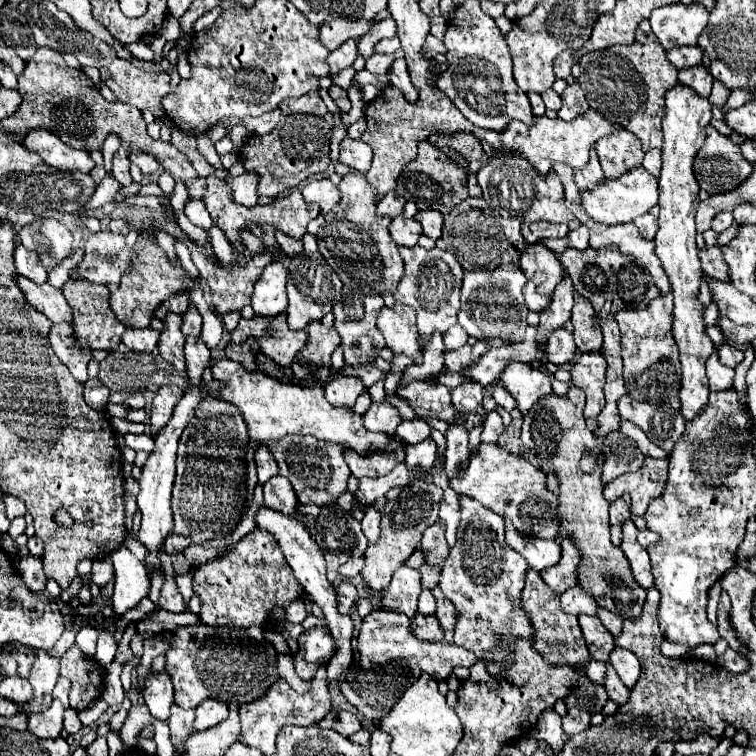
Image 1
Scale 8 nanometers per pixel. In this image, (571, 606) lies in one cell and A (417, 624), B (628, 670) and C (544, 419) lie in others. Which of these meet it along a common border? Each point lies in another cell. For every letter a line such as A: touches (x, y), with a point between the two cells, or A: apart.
A: apart
B: apart
C: touches (590, 593)

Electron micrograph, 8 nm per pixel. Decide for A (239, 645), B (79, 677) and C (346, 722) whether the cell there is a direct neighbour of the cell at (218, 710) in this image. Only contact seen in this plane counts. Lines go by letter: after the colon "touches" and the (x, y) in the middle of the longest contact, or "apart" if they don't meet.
A: touches (213, 698)
B: apart
C: apart

